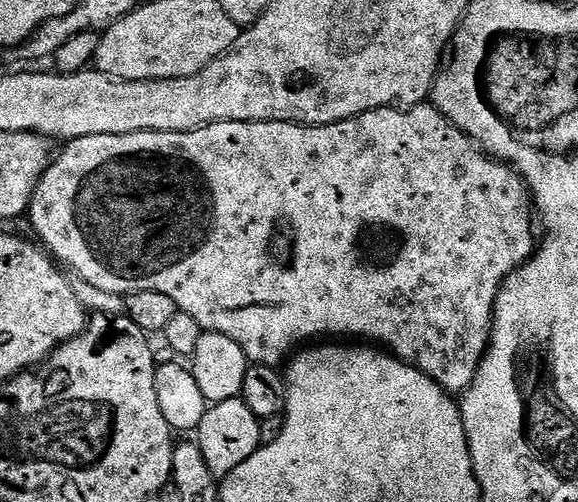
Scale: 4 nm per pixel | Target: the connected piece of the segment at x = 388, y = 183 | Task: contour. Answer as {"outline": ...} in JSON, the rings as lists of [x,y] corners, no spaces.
{"outline":[[[430,103],[373,109],[331,125],[293,125],[290,121],[213,121],[211,125],[187,133],[88,135],[67,140],[63,145],[66,146],[62,154],[51,160],[38,180],[28,210],[28,218],[38,232],[37,240],[45,246],[49,256],[61,262],[67,270],[75,269],[94,288],[91,290],[102,295],[129,295],[144,291],[168,295],[168,299],[176,303],[178,312],[192,315],[203,331],[236,339],[247,362],[255,365],[281,366],[296,347],[305,346],[315,339],[365,339],[385,347],[393,356],[416,367],[447,393],[461,395],[472,383],[482,356],[490,345],[498,290],[514,270],[522,268],[535,256],[536,213],[532,208],[532,194],[522,176],[507,162],[483,152],[468,134],[457,129]]]}

